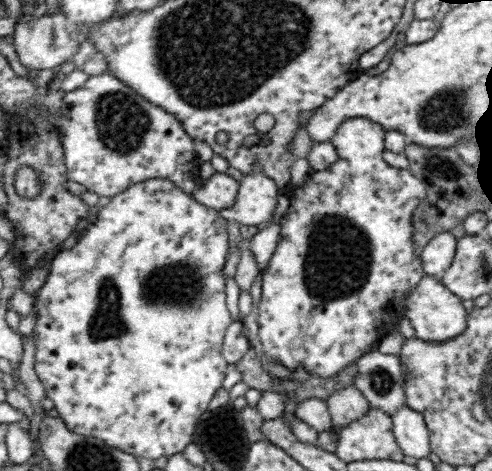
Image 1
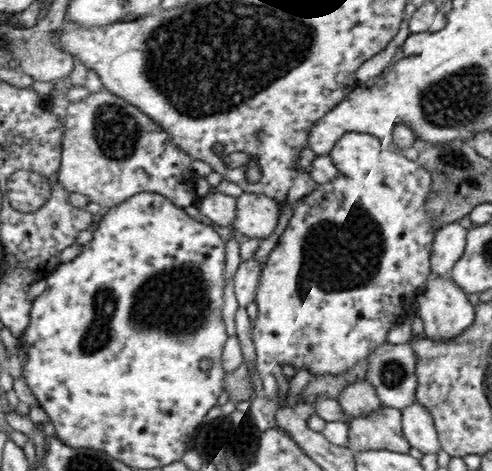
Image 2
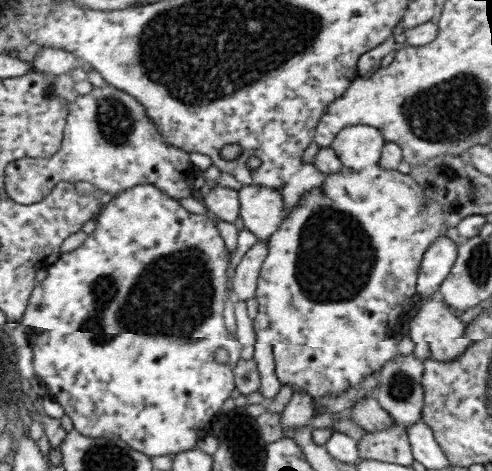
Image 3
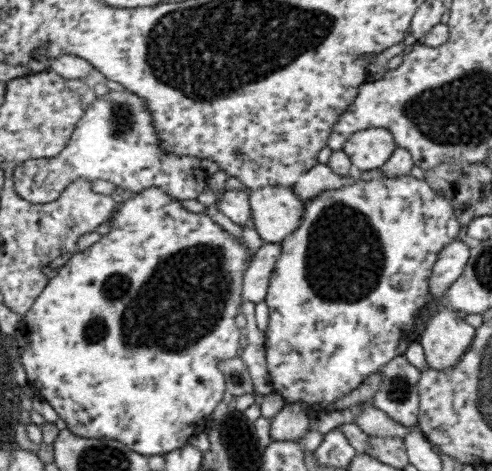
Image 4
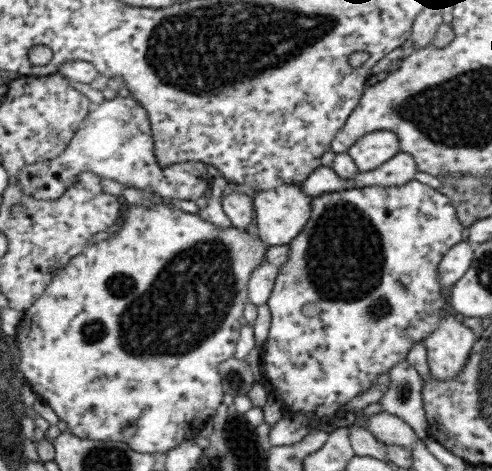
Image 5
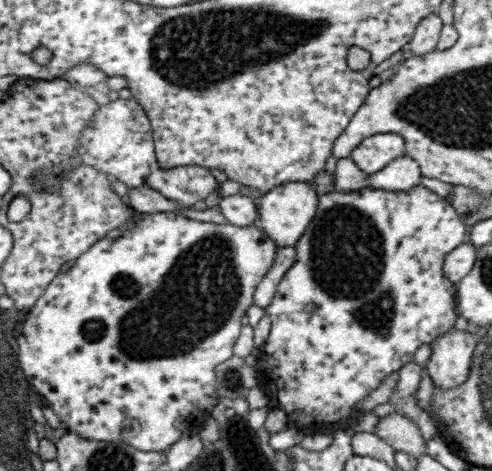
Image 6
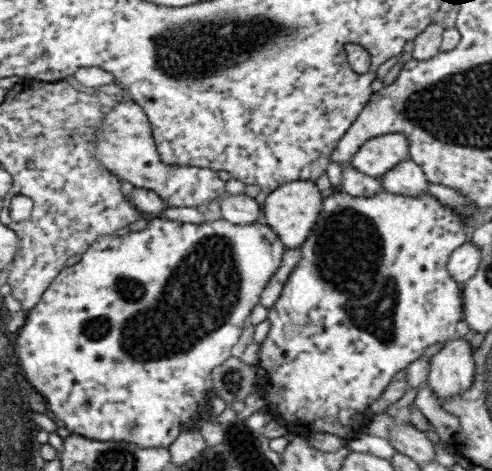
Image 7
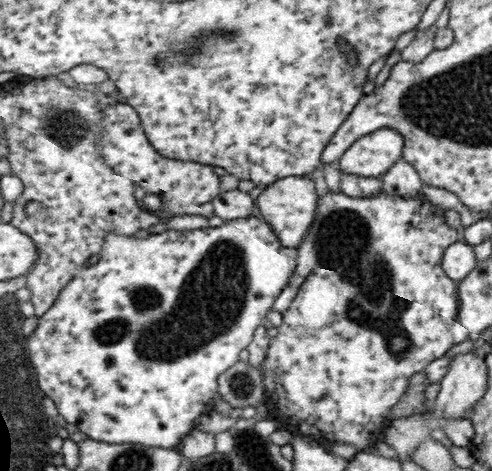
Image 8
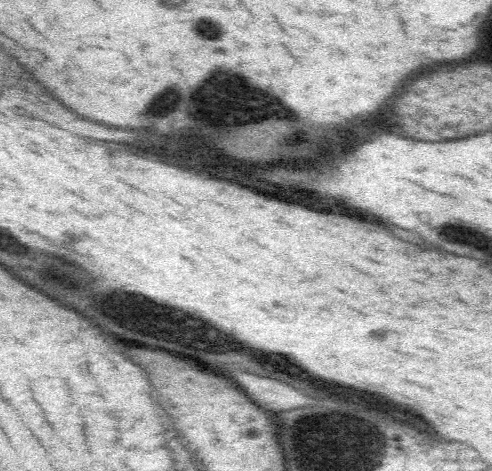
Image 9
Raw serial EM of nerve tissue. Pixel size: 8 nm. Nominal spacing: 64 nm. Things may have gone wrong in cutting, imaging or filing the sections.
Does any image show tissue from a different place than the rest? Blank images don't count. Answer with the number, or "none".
9

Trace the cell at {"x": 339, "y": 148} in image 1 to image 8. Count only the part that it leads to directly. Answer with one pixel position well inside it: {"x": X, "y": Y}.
{"x": 370, "y": 156}

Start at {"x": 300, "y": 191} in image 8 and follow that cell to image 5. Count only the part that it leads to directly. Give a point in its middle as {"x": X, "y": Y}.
{"x": 280, "y": 213}

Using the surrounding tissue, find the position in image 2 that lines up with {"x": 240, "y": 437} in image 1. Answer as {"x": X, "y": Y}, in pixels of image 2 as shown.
{"x": 246, "y": 426}

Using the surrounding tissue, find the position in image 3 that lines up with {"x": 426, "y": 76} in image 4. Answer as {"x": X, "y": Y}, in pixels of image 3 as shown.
{"x": 418, "y": 76}

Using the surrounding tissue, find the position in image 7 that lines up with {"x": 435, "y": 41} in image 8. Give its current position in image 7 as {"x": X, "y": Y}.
{"x": 445, "y": 45}

